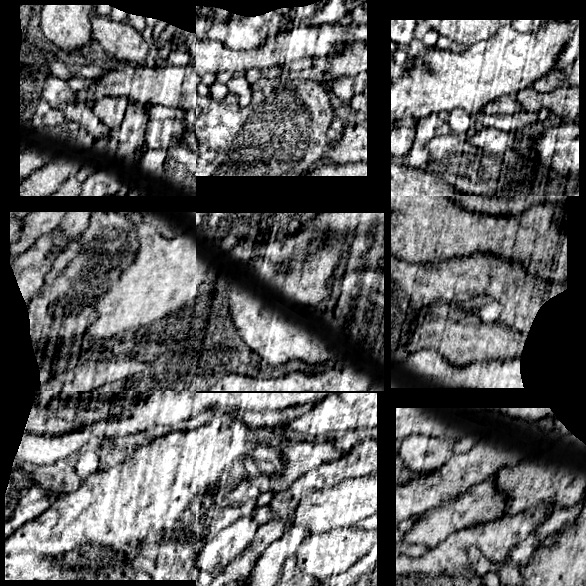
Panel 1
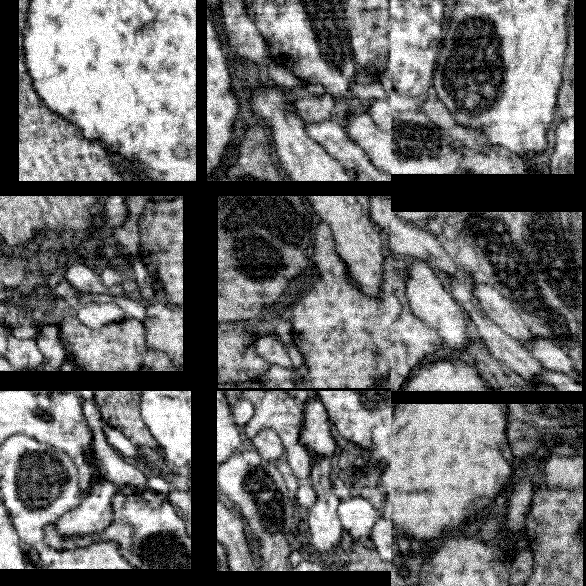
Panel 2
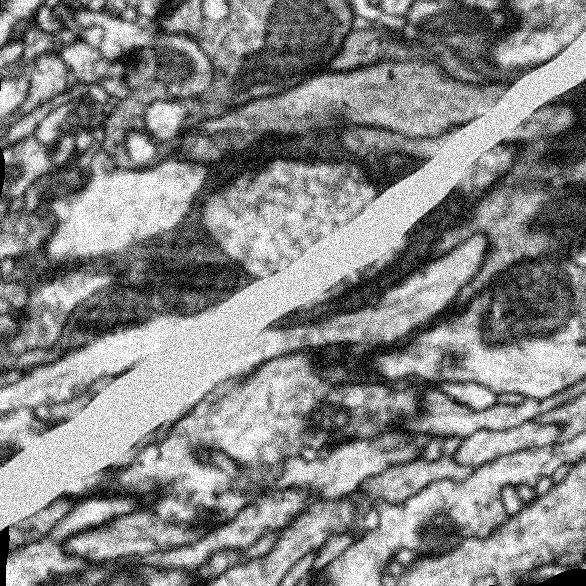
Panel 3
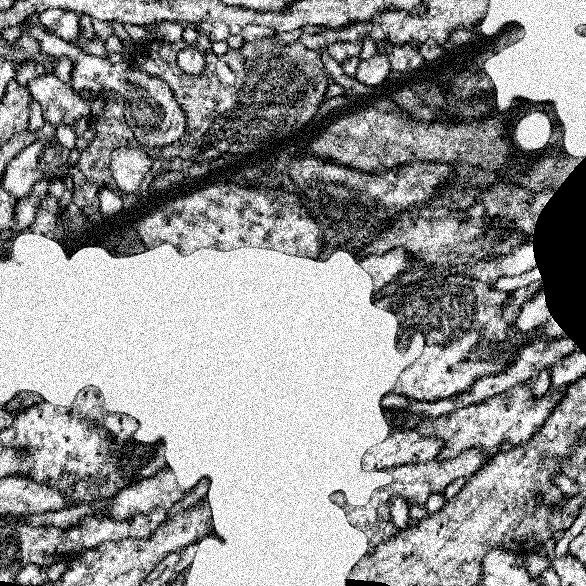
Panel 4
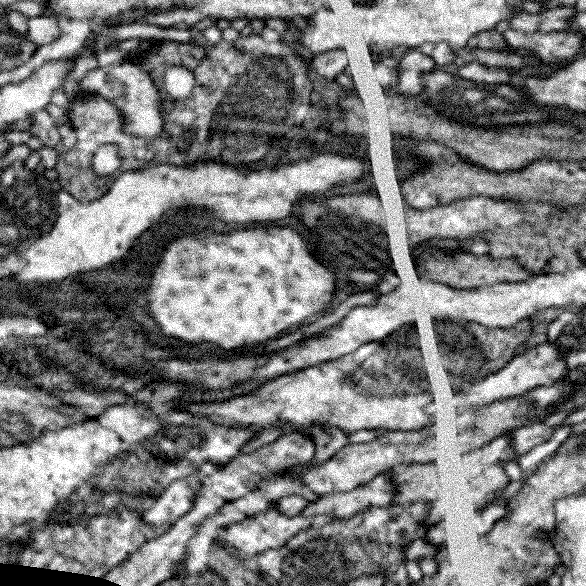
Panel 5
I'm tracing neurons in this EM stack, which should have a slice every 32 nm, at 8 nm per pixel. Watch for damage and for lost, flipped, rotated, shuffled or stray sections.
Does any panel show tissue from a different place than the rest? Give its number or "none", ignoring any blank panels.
2

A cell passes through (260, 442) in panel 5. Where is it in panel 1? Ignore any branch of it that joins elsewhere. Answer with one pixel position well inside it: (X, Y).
(351, 439)

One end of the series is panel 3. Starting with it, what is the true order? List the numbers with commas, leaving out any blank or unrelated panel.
3, 4, 1, 5

